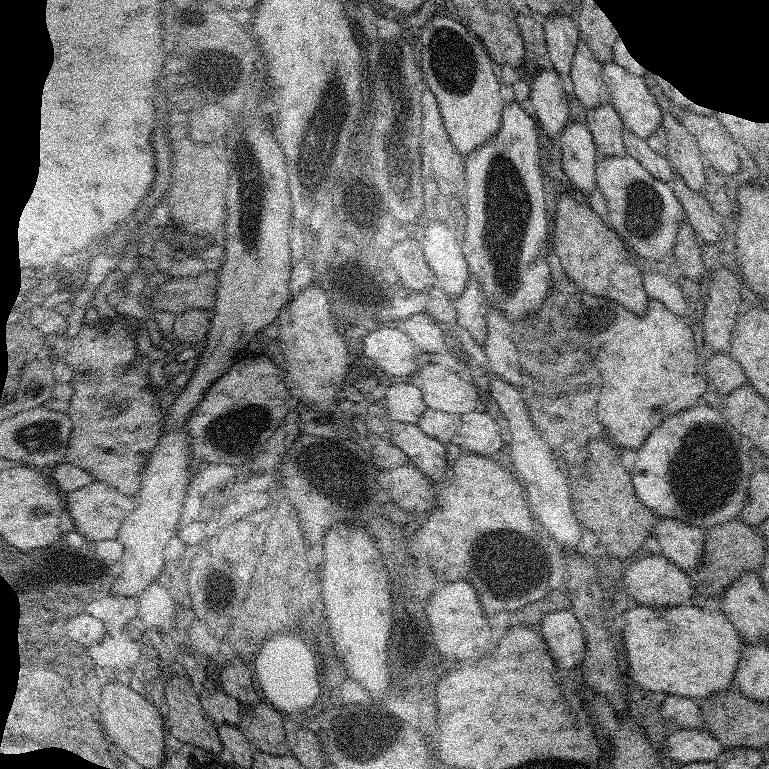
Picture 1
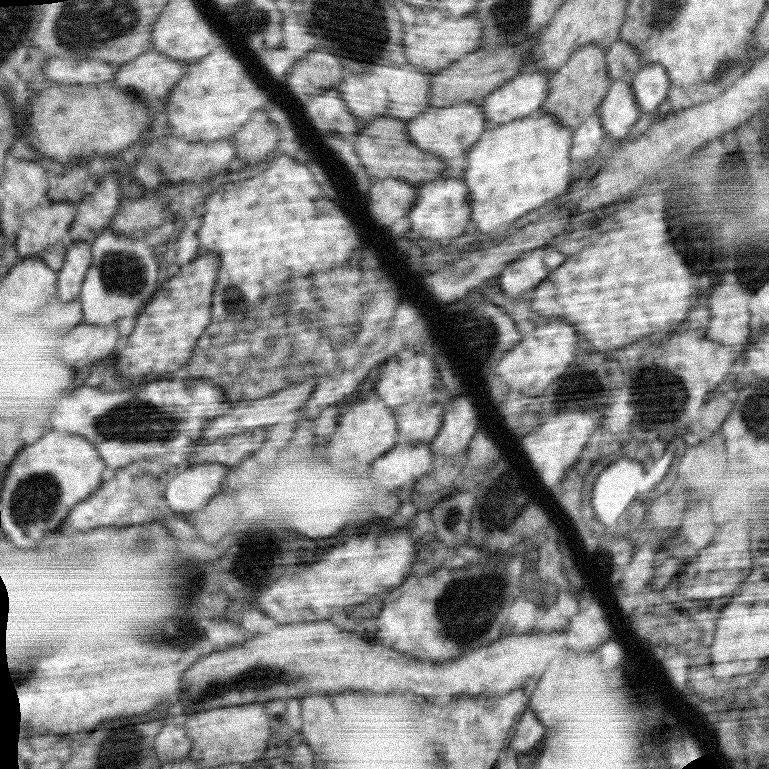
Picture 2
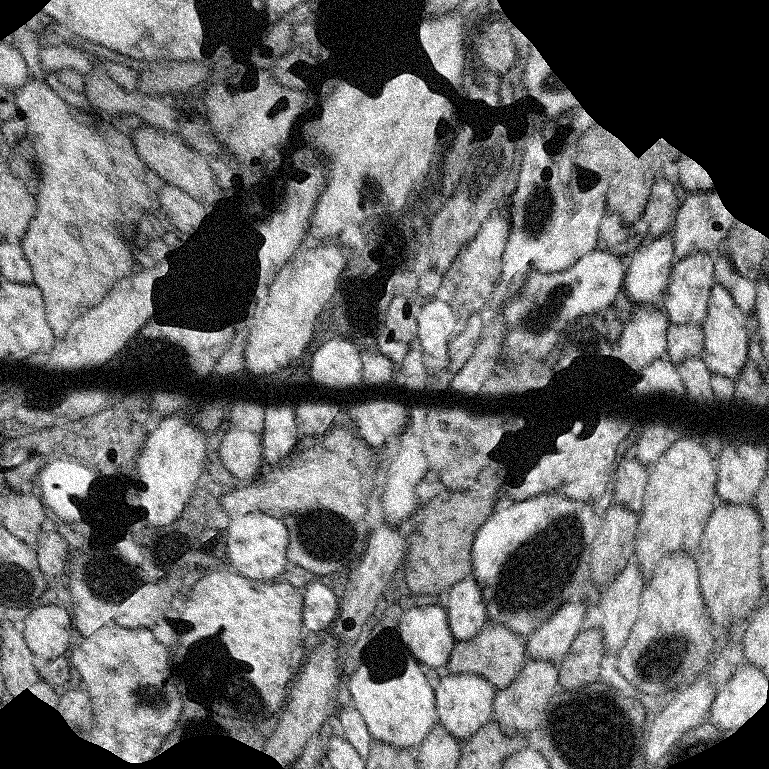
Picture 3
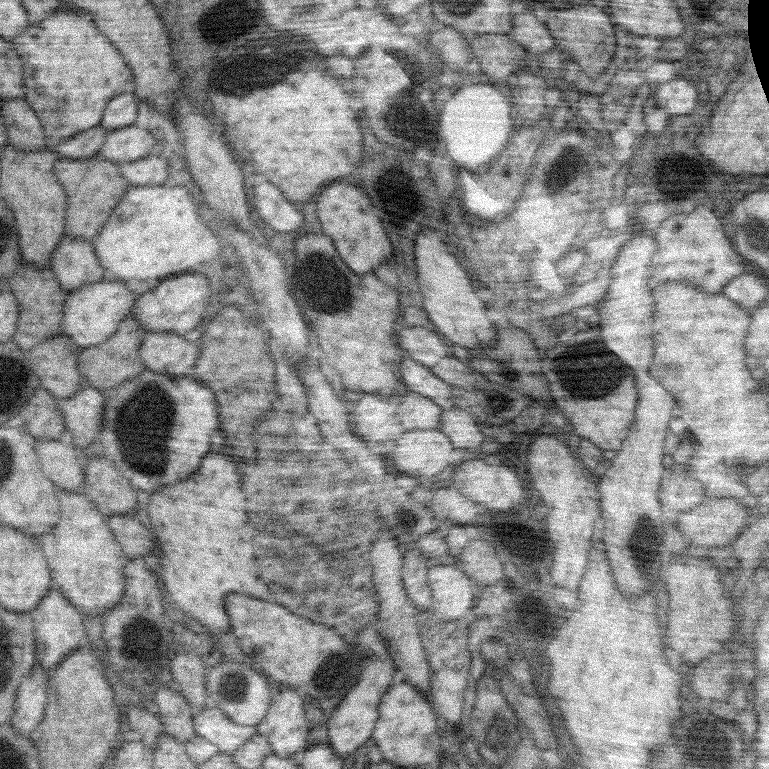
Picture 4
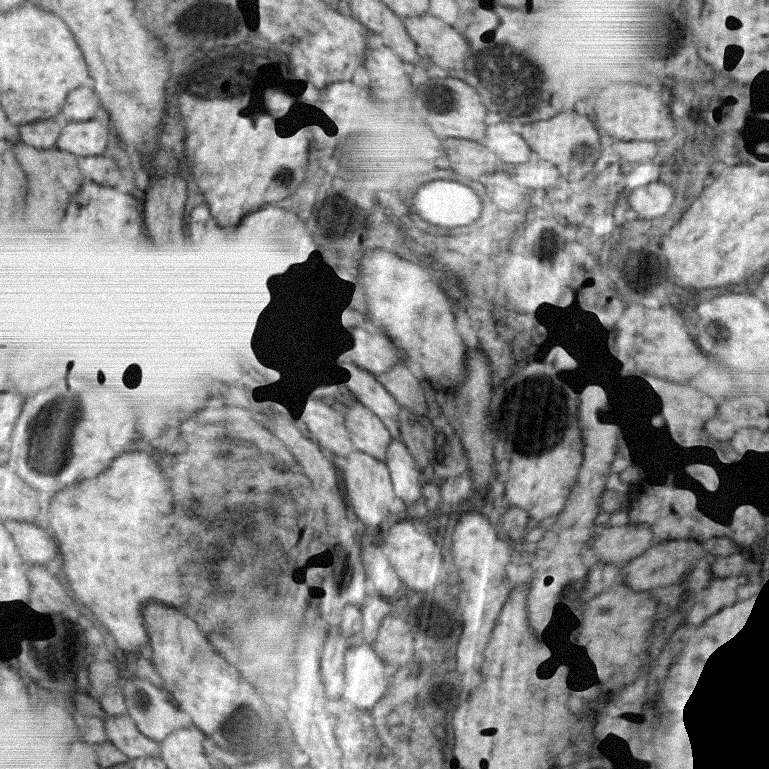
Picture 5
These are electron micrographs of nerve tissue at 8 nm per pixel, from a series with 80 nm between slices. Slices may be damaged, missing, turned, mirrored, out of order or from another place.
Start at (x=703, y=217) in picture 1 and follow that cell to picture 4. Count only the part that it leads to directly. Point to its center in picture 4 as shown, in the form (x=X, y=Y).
(x=176, y=713)

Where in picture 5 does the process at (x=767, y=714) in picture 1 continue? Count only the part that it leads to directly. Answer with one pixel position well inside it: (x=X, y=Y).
(x=53, y=178)

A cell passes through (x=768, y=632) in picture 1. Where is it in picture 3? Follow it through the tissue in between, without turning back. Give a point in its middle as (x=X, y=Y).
(x=462, y=703)

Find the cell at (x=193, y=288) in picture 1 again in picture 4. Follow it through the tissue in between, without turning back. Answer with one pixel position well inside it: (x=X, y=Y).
(x=717, y=523)

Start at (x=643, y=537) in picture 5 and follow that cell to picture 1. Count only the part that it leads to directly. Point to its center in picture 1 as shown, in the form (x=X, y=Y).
(x=192, y=325)

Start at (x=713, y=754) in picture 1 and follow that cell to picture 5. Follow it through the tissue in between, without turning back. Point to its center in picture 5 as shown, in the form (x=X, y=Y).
(x=84, y=139)

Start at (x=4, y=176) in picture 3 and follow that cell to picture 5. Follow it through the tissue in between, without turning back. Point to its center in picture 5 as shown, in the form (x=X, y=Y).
(x=752, y=411)

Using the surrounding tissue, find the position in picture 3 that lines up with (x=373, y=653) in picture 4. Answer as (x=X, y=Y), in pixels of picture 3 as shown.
(x=539, y=316)

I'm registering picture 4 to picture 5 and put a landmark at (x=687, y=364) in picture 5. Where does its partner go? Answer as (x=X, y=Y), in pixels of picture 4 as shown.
(x=728, y=272)

